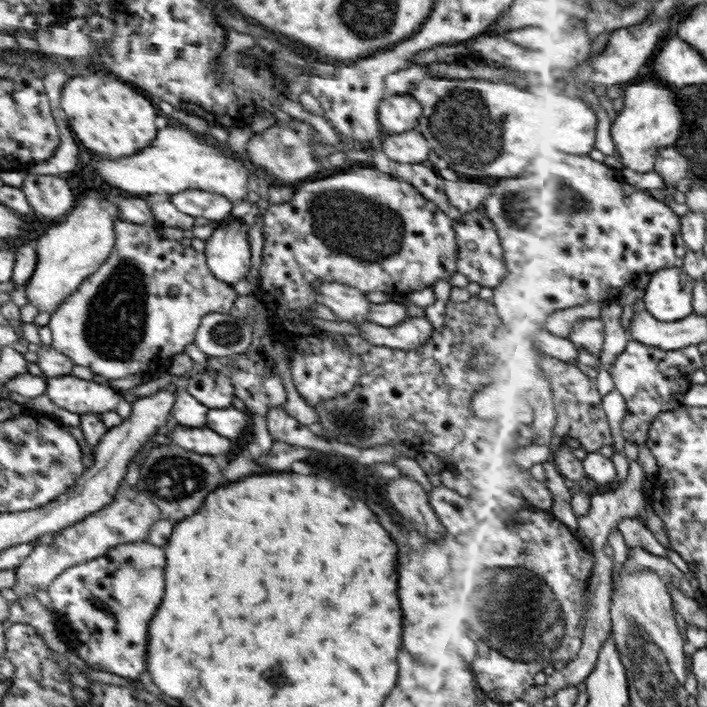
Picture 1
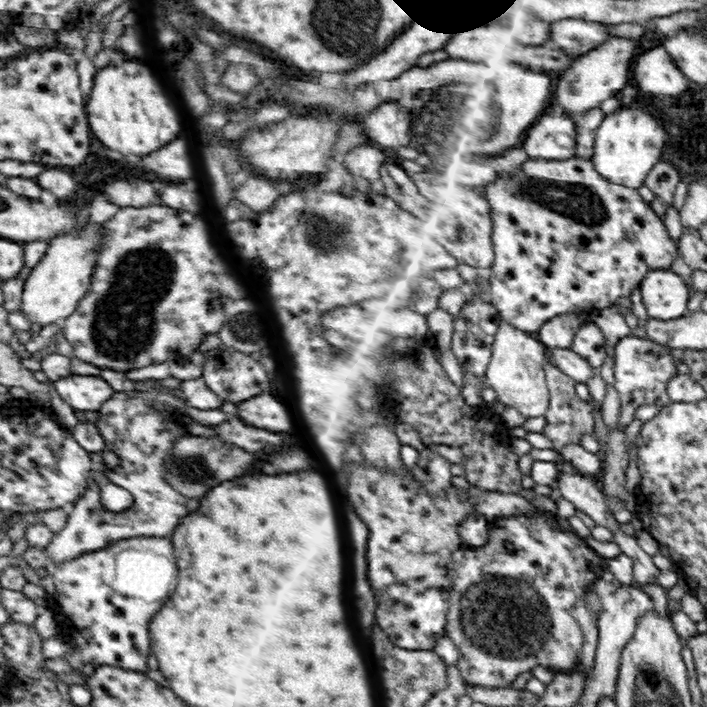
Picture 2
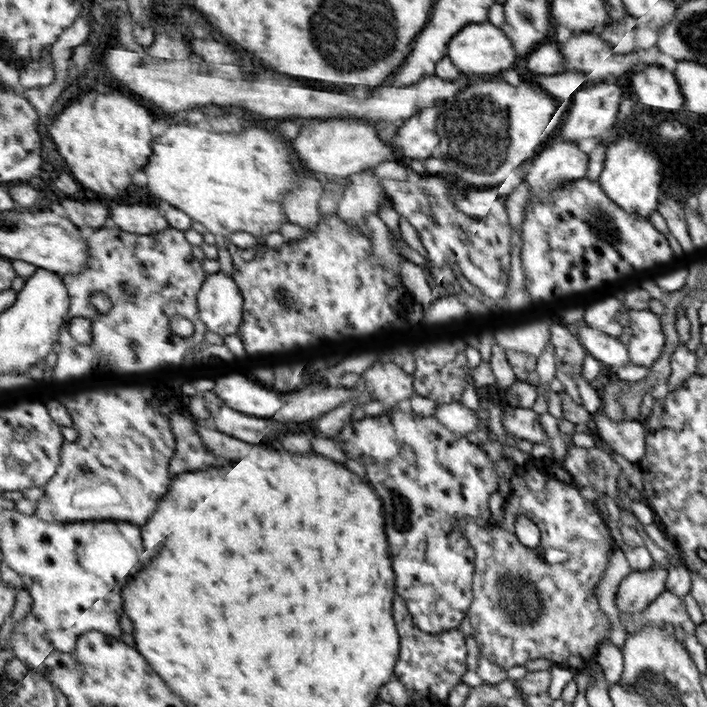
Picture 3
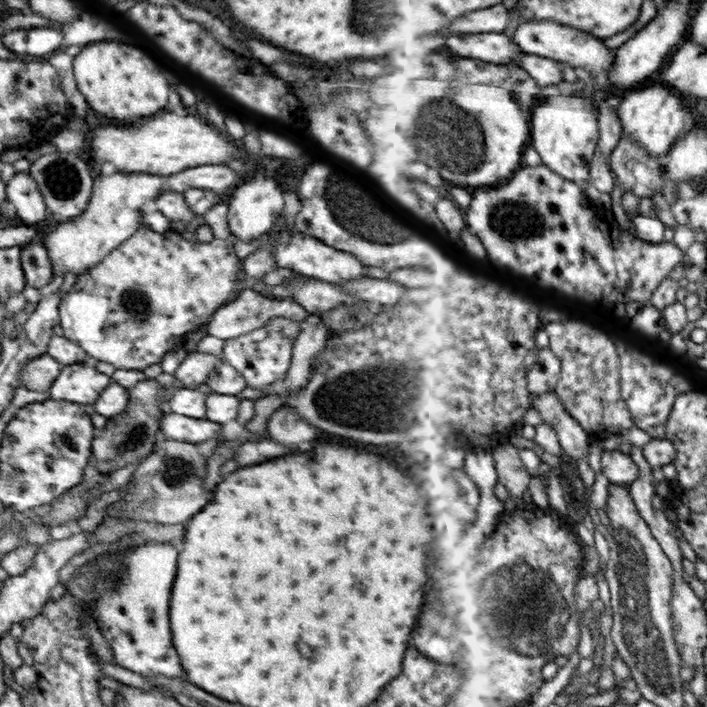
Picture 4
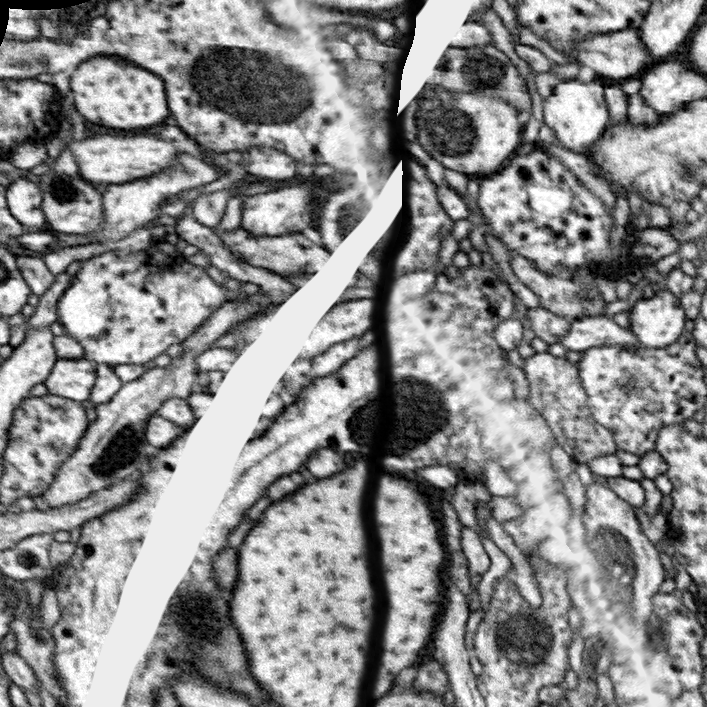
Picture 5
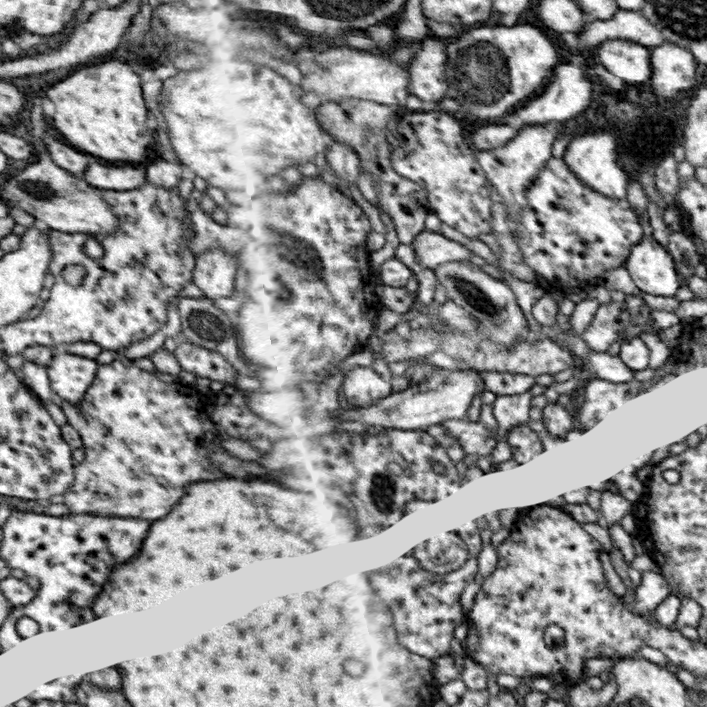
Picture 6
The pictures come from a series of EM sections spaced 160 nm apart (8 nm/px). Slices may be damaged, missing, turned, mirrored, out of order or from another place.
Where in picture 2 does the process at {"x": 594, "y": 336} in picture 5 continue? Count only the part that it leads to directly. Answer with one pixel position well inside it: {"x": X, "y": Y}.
{"x": 697, "y": 331}

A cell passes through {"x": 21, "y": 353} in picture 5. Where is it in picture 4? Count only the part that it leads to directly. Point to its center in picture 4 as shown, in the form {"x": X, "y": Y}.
{"x": 39, "y": 376}

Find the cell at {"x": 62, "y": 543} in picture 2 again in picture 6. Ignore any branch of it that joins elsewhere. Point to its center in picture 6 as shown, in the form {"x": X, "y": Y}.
{"x": 145, "y": 441}

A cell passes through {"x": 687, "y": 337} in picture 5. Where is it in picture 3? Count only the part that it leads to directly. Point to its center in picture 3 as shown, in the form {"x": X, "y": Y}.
{"x": 646, "y": 342}

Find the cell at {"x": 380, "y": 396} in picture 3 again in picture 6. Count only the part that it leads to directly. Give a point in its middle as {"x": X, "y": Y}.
{"x": 365, "y": 387}

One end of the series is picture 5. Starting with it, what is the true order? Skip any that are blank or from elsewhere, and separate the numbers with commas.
5, 4, 1, 2, 3, 6

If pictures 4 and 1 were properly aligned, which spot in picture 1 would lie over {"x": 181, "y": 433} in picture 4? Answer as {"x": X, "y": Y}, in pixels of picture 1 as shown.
{"x": 174, "y": 444}

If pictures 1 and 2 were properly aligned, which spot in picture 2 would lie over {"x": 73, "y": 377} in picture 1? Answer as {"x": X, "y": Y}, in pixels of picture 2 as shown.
{"x": 82, "y": 373}

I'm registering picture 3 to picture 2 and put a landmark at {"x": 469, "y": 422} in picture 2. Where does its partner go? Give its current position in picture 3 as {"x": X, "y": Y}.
{"x": 480, "y": 380}

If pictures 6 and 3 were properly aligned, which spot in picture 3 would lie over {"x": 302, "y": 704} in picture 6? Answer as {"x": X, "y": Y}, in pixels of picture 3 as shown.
{"x": 300, "y": 661}

